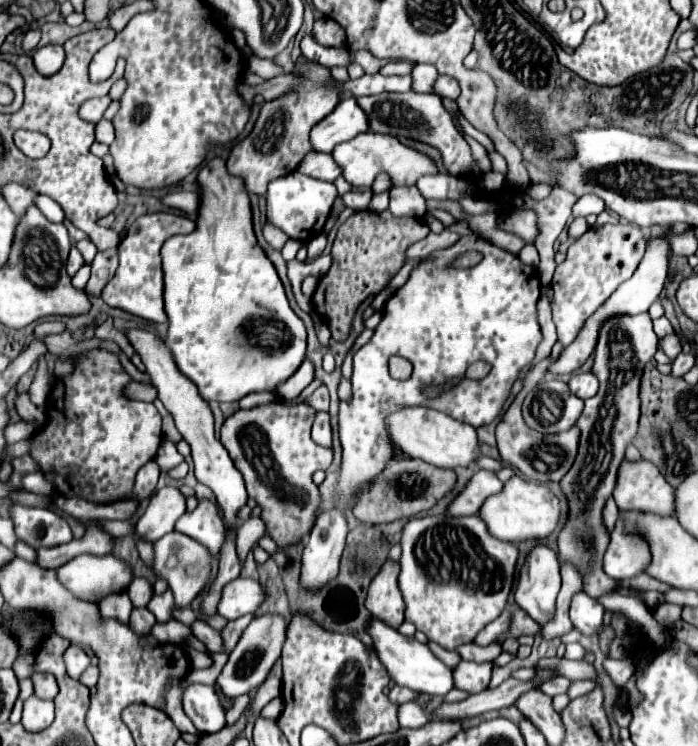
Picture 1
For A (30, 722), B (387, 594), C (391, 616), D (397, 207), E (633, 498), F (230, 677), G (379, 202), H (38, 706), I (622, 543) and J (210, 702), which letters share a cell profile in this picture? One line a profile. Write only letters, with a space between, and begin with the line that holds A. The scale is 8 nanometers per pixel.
A H
B C
D
E
F
G
I
J

